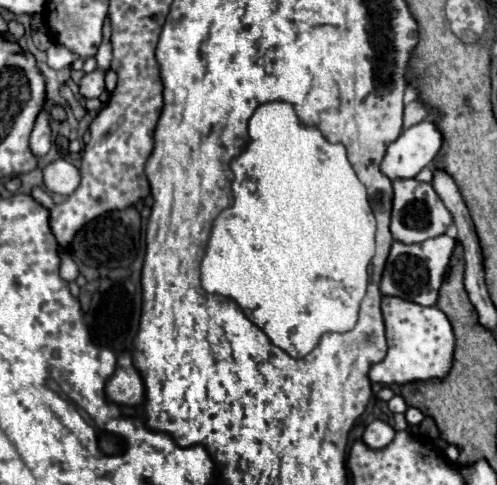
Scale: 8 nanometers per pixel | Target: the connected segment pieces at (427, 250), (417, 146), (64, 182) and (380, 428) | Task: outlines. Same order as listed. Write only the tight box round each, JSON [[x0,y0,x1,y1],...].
[[380,234,456,306],[380,120,442,178],[44,158,80,196],[362,420,396,450]]

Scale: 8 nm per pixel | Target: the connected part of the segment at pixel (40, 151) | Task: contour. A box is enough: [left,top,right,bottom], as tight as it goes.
[30,110,50,156]

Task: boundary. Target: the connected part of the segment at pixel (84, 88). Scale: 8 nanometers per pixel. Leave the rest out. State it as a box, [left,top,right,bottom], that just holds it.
[78,70,104,98]

